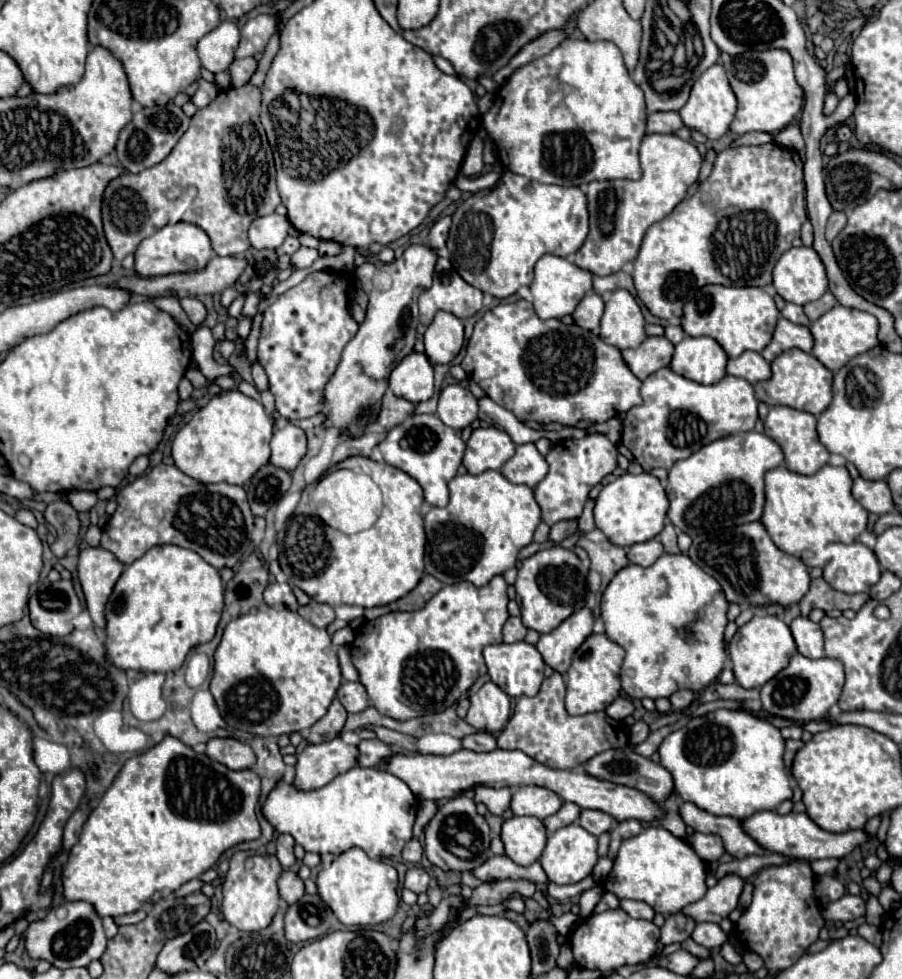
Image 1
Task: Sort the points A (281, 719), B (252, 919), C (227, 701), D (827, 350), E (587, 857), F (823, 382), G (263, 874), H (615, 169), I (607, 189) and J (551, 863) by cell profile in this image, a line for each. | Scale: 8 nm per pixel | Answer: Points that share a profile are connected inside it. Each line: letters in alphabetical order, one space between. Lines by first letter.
A C
B G
D
E J
F
H
I

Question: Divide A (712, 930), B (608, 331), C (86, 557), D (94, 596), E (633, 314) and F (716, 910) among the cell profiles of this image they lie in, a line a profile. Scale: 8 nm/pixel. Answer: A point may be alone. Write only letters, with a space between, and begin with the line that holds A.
A
B E
C D
F

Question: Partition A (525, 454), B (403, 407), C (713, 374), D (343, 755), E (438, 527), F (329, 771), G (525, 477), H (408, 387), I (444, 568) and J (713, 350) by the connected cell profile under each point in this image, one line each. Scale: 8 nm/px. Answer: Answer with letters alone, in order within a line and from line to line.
A G
B
C J
D F
E I
H

